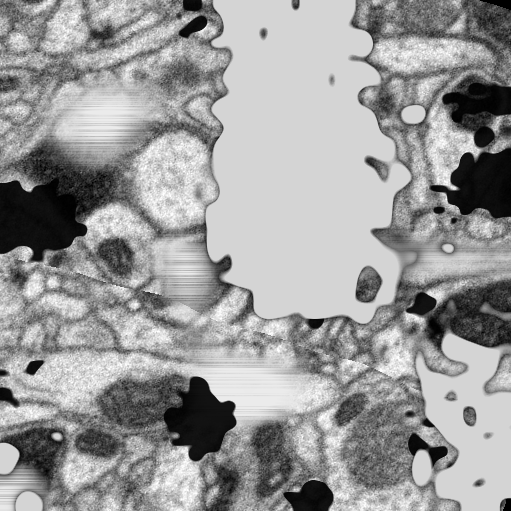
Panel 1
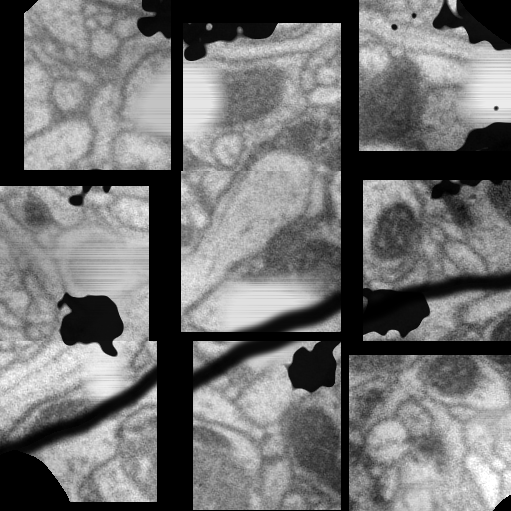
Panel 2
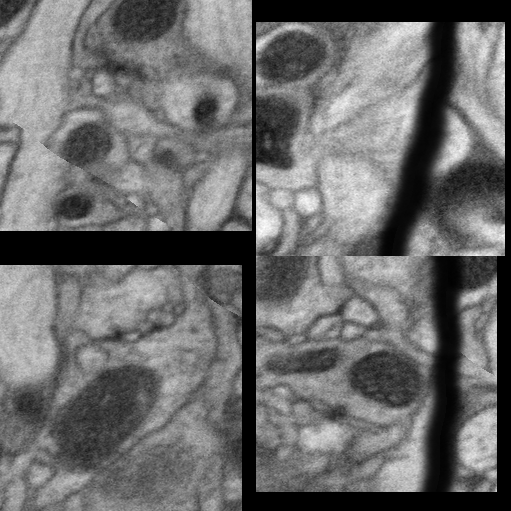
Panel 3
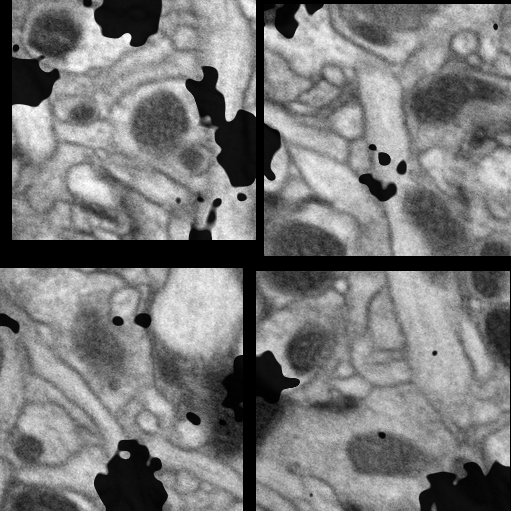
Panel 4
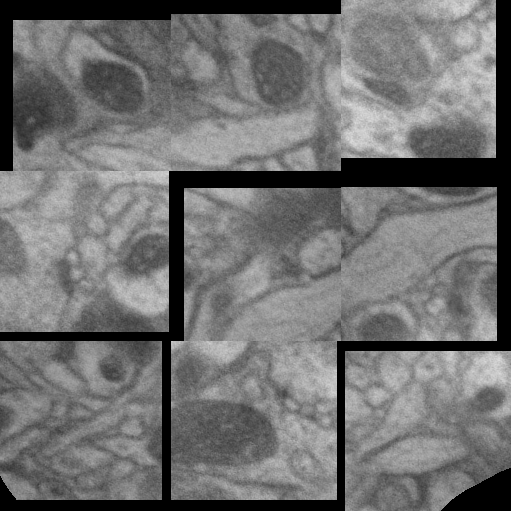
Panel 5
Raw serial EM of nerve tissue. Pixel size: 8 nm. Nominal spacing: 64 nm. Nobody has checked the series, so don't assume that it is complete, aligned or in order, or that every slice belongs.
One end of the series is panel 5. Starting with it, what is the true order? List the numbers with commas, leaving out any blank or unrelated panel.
5, 3, 2, 4, 1

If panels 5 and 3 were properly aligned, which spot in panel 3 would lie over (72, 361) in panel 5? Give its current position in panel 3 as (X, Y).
(470, 241)

